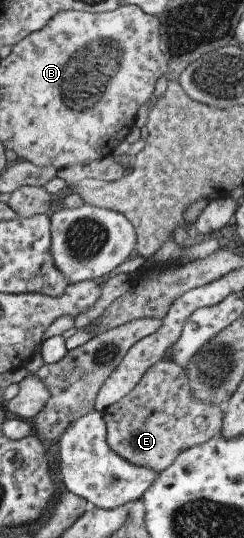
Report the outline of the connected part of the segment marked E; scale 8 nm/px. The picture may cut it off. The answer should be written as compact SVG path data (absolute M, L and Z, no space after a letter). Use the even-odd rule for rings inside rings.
M155 363L144 373L138 385L120 401L103 409L110 449L132 465L162 473L186 449L221 435L222 406L198 401L190 391L188 379L178 363Z

